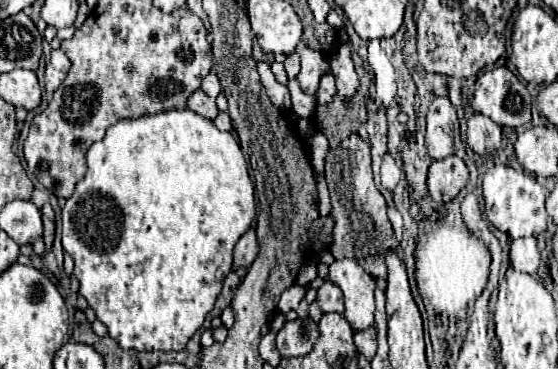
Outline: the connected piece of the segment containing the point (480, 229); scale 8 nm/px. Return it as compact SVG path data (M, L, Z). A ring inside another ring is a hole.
M469 193L469 195L463 199L463 203L461 203L461 214L465 225L467 225L467 229L469 229L475 237L479 237L479 239L487 245L487 249L491 251L491 255L493 255L491 275L489 275L489 277L499 277L501 245L499 245L497 237L489 231L489 225L487 225L487 221L485 221L483 215L481 215L481 207L479 207L479 201L477 201L475 195Z

